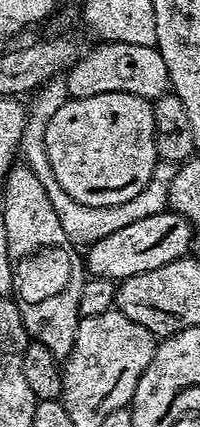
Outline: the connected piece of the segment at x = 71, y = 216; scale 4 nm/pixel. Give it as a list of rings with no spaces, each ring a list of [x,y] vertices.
[[[58,77],[49,79],[41,87],[33,92],[27,103],[27,114],[25,117],[25,128],[20,141],[20,154],[24,164],[32,169],[43,185],[47,195],[51,200],[51,205],[59,218],[59,225],[63,227],[63,233],[72,243],[78,247],[88,247],[102,237],[107,237],[110,233],[115,233],[124,226],[131,225],[132,222],[141,221],[144,217],[154,216],[168,208],[171,184],[178,173],[179,165],[165,160],[158,160],[155,169],[152,170],[151,180],[135,195],[130,201],[125,201],[120,205],[113,206],[89,206],[75,201],[73,197],[55,178],[55,173],[51,170],[51,163],[47,158],[47,125],[51,117],[55,117],[55,112],[60,109],[65,100],[70,98],[69,90],[64,78]]]

